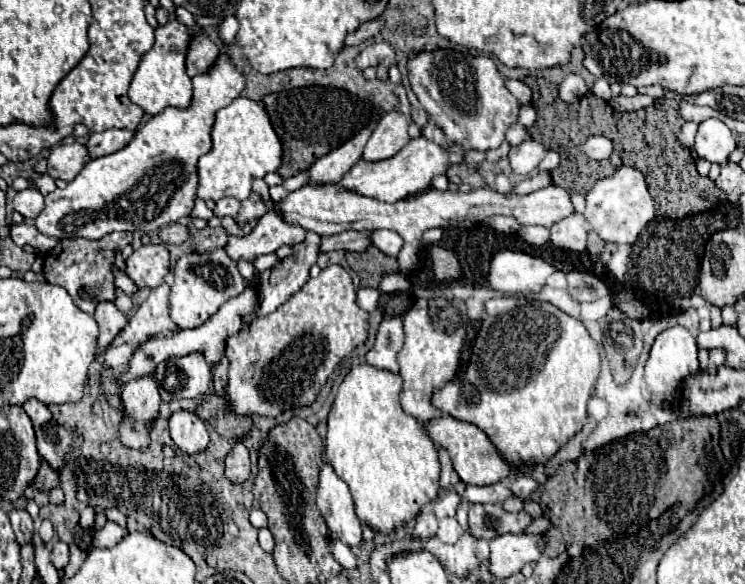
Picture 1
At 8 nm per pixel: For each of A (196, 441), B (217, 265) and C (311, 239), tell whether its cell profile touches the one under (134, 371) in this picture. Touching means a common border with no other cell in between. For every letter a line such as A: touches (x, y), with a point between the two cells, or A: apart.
A: apart
B: touches (215, 312)
C: touches (259, 299)

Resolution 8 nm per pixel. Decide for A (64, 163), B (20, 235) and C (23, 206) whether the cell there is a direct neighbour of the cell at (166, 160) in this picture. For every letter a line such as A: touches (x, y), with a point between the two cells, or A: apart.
A: touches (80, 171)
B: touches (43, 233)
C: touches (41, 210)

